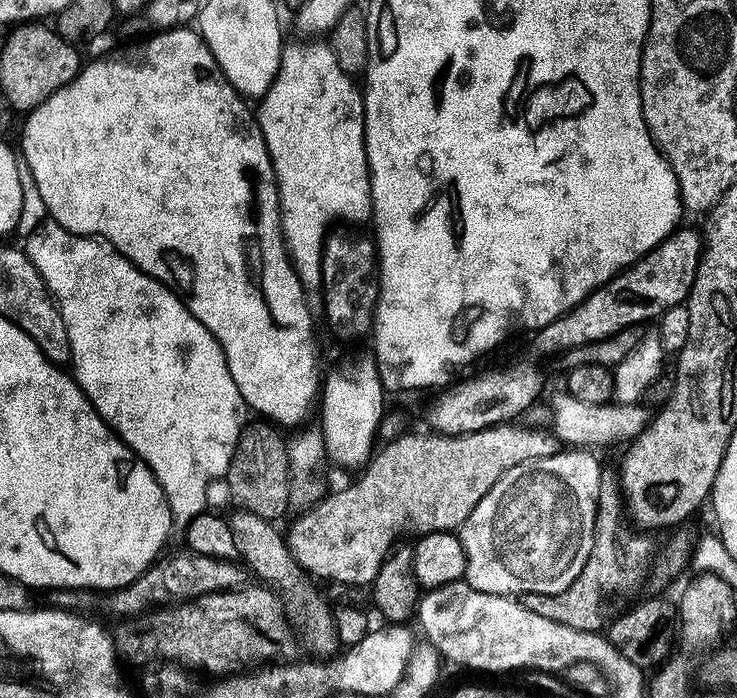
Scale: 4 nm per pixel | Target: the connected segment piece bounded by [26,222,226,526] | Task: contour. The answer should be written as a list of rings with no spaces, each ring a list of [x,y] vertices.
[[[47,222],[41,228],[32,232],[28,240],[26,251],[30,262],[38,270],[40,279],[43,280],[53,300],[56,301],[62,318],[70,330],[70,342],[72,343],[71,367],[76,368],[74,379],[81,390],[90,398],[90,402],[98,410],[98,414],[111,426],[113,432],[134,450],[134,454],[144,460],[150,466],[154,478],[162,486],[162,490],[168,499],[168,505],[172,511],[173,521],[177,525],[187,526],[194,522],[194,518],[205,515],[208,508],[208,491],[212,488],[215,480],[223,481],[226,476],[226,452],[224,456],[224,380],[226,384],[226,361],[224,351],[219,342],[190,314],[188,305],[172,289],[162,282],[150,278],[141,268],[136,268],[125,256],[111,244],[97,240],[91,236],[76,236],[67,232],[61,224]]]

